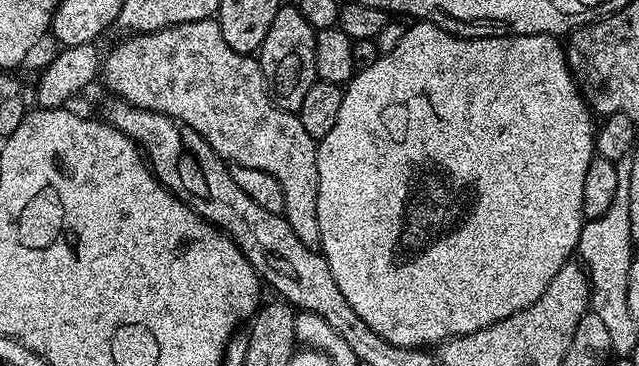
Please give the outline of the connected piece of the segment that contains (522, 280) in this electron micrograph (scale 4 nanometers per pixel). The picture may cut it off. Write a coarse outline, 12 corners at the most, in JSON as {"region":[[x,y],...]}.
{"region":[[430,21],[317,142],[320,252],[405,349],[575,256],[559,38]]}

